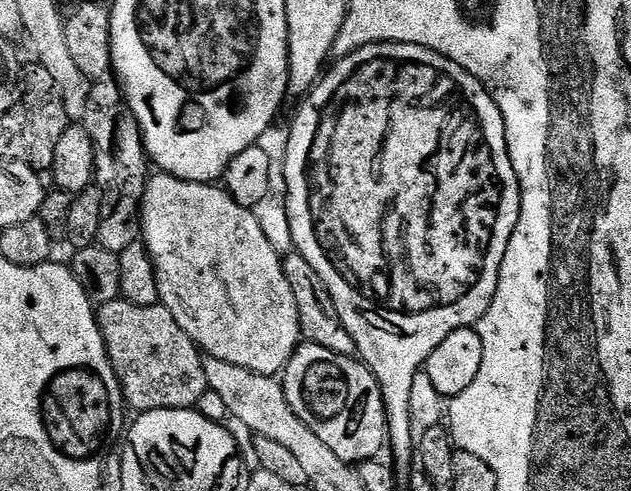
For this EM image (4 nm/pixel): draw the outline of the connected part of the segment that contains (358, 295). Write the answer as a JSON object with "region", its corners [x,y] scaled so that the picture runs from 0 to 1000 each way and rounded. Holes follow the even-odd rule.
{"region":[[[667,128],[667,169],[664,169],[664,193],[661,202],[648,214],[642,214],[642,206],[604,161],[588,157],[588,153],[559,153],[544,161],[534,181],[540,181],[537,202],[544,214],[544,230],[537,230],[534,206],[525,210],[525,222],[518,218],[518,210],[512,214],[493,214],[491,206],[482,206],[490,214],[490,226],[506,230],[515,251],[525,259],[525,267],[531,271],[531,295],[525,299],[528,308],[528,352],[534,352],[534,369],[531,381],[515,381],[521,385],[521,401],[512,405],[518,409],[515,426],[455,426],[458,434],[458,466],[464,475],[464,503],[472,519],[483,523],[483,532],[490,532],[490,540],[496,540],[496,548],[502,548],[502,564],[509,564],[509,572],[515,572],[515,589],[521,589],[521,605],[528,605],[528,621],[534,629],[534,637],[540,646],[540,654],[547,662],[547,670],[553,678],[553,686],[559,686],[563,697],[563,713],[567,729],[578,745],[594,764],[594,772],[601,778],[601,790],[607,802],[607,823],[613,835],[613,892],[616,896],[616,919],[620,910],[620,927],[626,933],[623,951],[628,961],[650,961],[655,951],[655,929],[661,919],[661,894],[655,880],[655,864],[651,859],[651,843],[648,841],[648,798],[655,792],[655,768],[666,762],[667,749],[675,741],[678,727],[686,719],[686,711],[693,711],[693,703],[699,695],[705,695],[705,686],[712,686],[712,678],[718,678],[727,666],[743,666],[758,660],[759,650],[775,629],[775,621],[781,613],[781,605],[788,597],[788,572],[794,556],[794,532],[800,532],[800,507],[807,507],[807,483],[813,483],[813,475],[819,466],[819,450],[826,434],[826,385],[819,369],[819,352],[813,344],[813,328],[807,320],[807,303],[803,301],[803,273],[800,271],[800,246],[797,232],[788,212],[784,212],[783,191],[761,163],[746,153],[735,136],[719,128],[716,136],[699,136],[699,153],[689,161],[689,149],[683,145],[683,136],[670,136]],[[550,169],[575,169],[575,226],[578,246],[604,246],[601,255],[610,255],[607,267],[601,267],[604,275],[578,275],[578,255],[585,251],[553,251],[547,242],[550,234]],[[658,446],[677,462],[677,487],[670,479],[670,495],[661,495],[661,454]]]}

